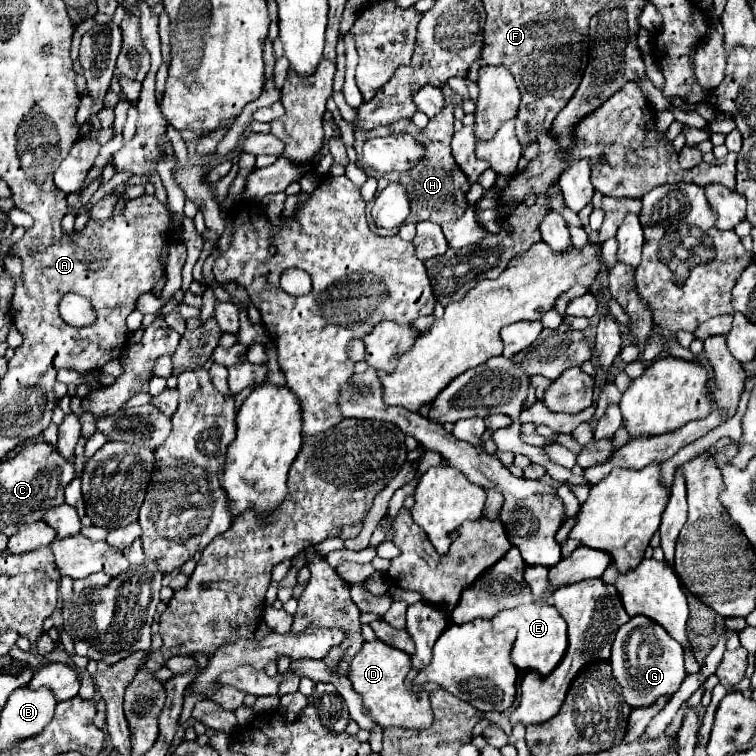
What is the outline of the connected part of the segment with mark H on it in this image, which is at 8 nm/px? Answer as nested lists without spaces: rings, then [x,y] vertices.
[[[444,84],[442,87],[444,91],[444,97],[446,97],[446,107],[440,115],[436,115],[434,119],[430,119],[430,125],[426,129],[418,129],[412,121],[406,121],[406,119],[400,119],[392,125],[380,125],[372,131],[356,131],[354,137],[356,137],[356,151],[360,155],[362,151],[362,143],[368,141],[370,137],[382,137],[382,135],[390,135],[390,133],[410,133],[414,139],[418,139],[420,143],[424,143],[426,147],[426,157],[424,157],[424,163],[420,163],[420,167],[412,169],[412,171],[406,171],[406,173],[400,173],[400,181],[406,183],[408,187],[408,195],[410,195],[410,207],[412,207],[412,213],[408,217],[410,223],[420,223],[420,221],[432,221],[432,223],[448,223],[448,221],[456,221],[464,215],[466,211],[466,193],[470,189],[470,183],[466,179],[466,175],[460,171],[460,167],[456,165],[456,161],[452,159],[450,155],[450,141],[452,141],[452,135],[454,135],[454,103],[452,103],[452,89],[450,85]]]

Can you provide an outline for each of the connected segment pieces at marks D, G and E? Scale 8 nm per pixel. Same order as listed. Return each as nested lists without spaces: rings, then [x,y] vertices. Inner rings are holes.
[[[374,639],[364,643],[356,657],[350,661],[348,679],[352,681],[352,689],[362,697],[364,711],[378,723],[380,727],[404,727],[404,729],[428,729],[434,721],[428,693],[408,691],[404,681],[408,671],[412,669],[412,659],[400,649],[392,649],[386,643]]]
[[[644,615],[632,617],[626,625],[620,627],[620,633],[616,635],[616,641],[612,645],[610,665],[614,679],[622,687],[624,701],[632,709],[650,707],[660,697],[672,697],[686,679],[682,645],[672,639],[664,631],[664,627],[660,627],[652,619],[646,619]]]
[[[530,603],[520,605],[510,611],[510,623],[518,629],[518,637],[514,641],[512,659],[518,669],[536,669],[540,675],[548,675],[564,657],[568,639],[566,639],[566,623],[550,603]]]

